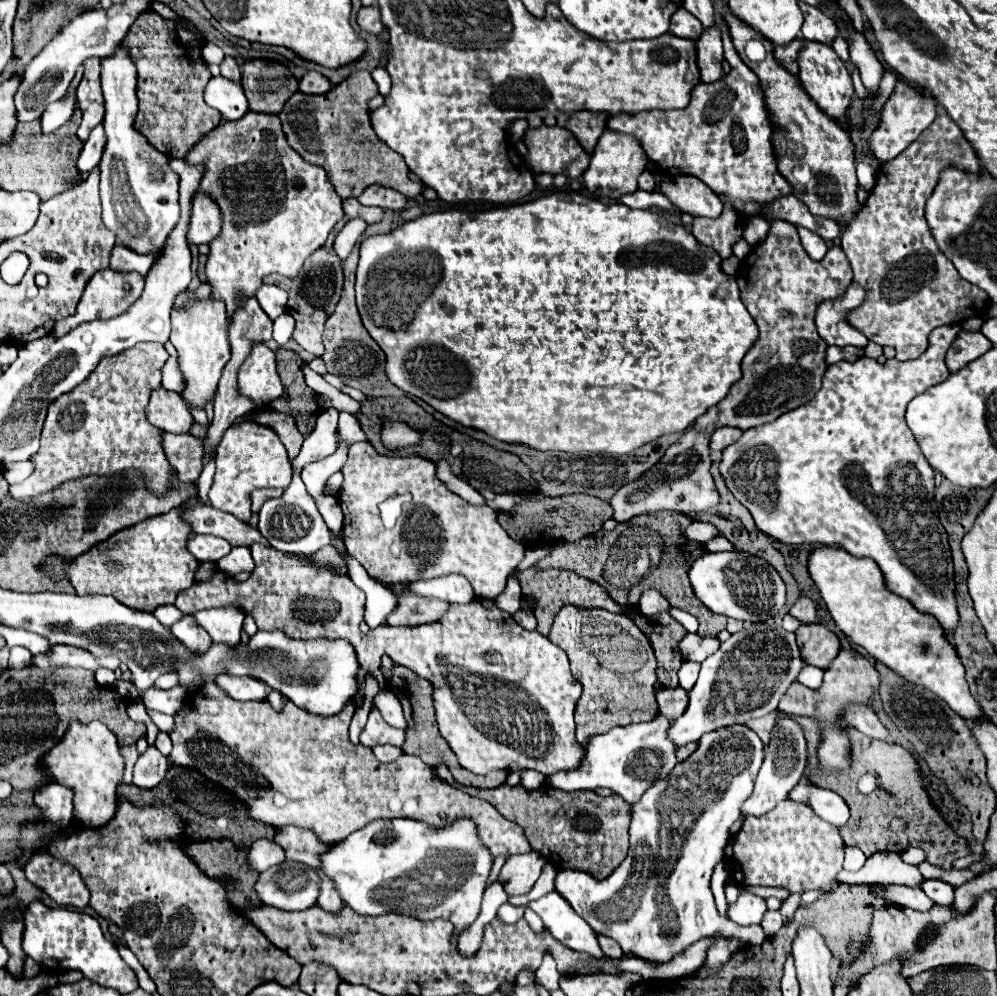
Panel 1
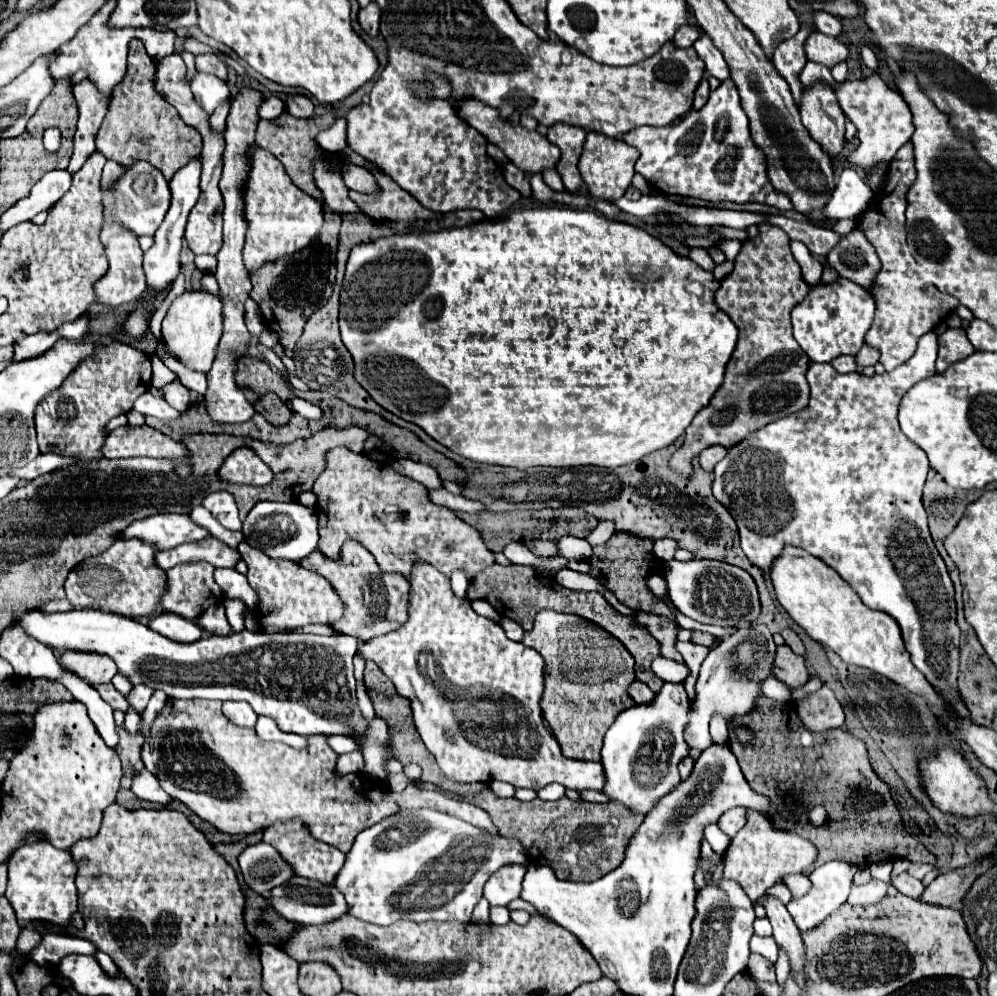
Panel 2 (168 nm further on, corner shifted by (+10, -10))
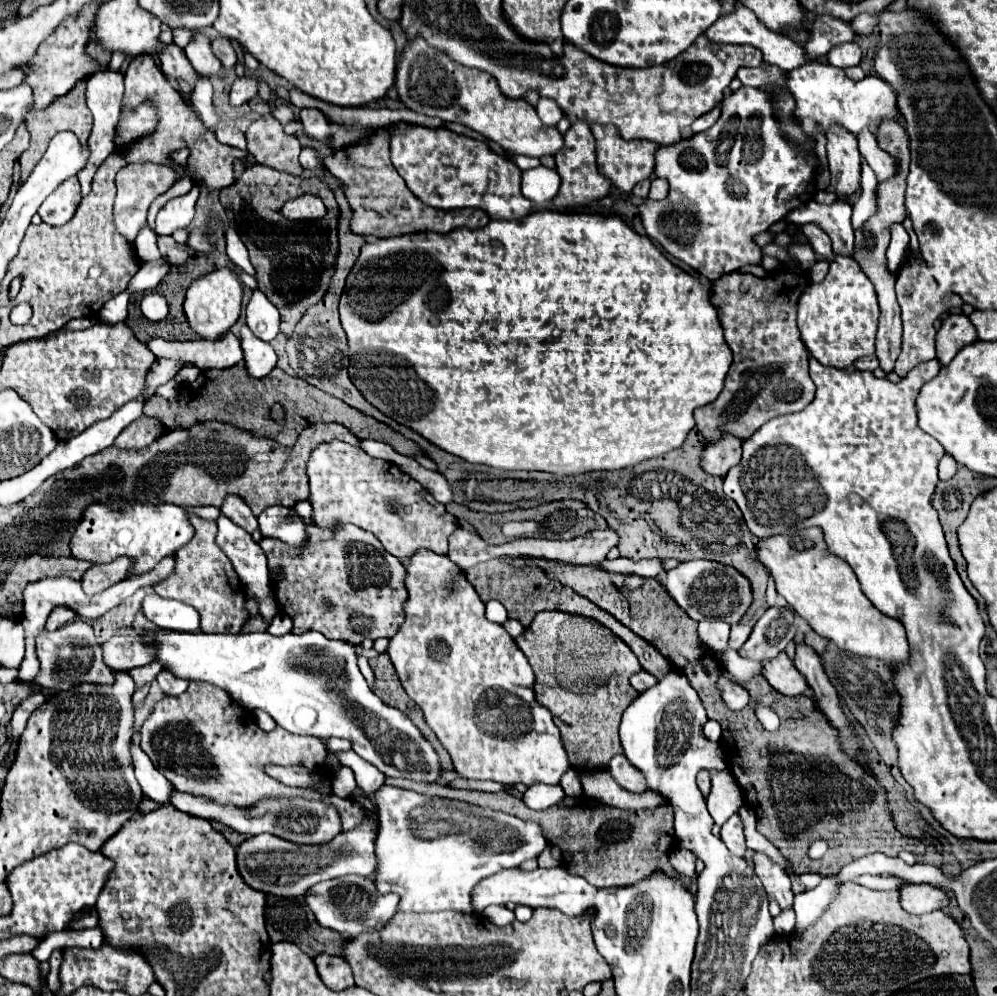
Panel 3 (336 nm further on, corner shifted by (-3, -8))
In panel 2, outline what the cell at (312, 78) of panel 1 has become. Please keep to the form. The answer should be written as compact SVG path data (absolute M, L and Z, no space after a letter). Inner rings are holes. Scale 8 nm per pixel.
M289 96L285 106L287 106L287 114L293 118L311 118L313 116L313 102L305 96Z

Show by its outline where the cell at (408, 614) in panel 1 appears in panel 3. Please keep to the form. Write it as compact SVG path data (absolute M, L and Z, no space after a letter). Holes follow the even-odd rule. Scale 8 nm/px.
M310 524L310 546L306 548L294 548L270 538L262 538L260 546L268 558L268 566L284 570L282 580L278 580L278 584L272 584L272 588L278 596L278 612L290 614L294 620L294 634L318 630L326 638L350 640L352 644L360 644L364 638L392 638L398 632L400 624L406 620L406 568L398 558L382 548L374 534L354 524L344 524L340 532L322 532L322 528L318 528L316 524ZM322 600L330 600L334 608L326 610L322 606Z

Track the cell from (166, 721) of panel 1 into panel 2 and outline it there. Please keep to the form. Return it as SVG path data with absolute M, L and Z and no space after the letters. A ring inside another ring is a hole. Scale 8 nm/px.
M111 682L104 684L91 684L97 692L99 692L99 696L111 706L111 708L119 708L119 710L127 710L127 700L115 690L115 686Z

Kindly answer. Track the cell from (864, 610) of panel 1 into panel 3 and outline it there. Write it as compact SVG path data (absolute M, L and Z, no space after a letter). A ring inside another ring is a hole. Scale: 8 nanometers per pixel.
M806 528L794 534L772 536L756 544L758 562L762 562L776 580L776 590L786 602L812 626L812 630L832 640L840 650L878 658L888 666L910 660L906 628L900 620L882 614L860 590L852 568L824 546L824 536L818 528Z

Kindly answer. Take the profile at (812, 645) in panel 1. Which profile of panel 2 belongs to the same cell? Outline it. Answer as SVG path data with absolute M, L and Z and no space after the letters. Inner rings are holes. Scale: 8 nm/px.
M779 646L773 662L773 676L789 688L799 688L809 680L809 672L805 666L805 660L791 652L789 646Z

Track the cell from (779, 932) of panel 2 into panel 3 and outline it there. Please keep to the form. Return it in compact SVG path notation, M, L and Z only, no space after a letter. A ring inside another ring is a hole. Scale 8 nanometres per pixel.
M756 852L754 864L756 864L754 872L762 880L768 896L774 898L782 910L792 908L794 906L794 892L792 892L790 876L778 864L774 864L766 854Z

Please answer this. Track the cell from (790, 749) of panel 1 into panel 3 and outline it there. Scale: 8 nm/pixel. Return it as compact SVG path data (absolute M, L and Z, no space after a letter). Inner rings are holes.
M740 814L730 816L730 820L720 830L720 838L734 856L744 857L746 844L744 844L744 824L740 820Z

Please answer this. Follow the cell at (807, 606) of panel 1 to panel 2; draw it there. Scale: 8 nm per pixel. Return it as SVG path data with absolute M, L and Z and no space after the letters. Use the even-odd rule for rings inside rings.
M785 628L783 632L781 632L781 636L783 636L783 640L785 640L785 644L795 652L795 654L801 654L801 656L805 656L805 648L803 648L803 642L799 640L799 636L791 630L791 628Z

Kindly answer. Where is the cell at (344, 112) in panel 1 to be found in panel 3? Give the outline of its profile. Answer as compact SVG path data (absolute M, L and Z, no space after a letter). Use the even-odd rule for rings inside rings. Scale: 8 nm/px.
M268 112L256 118L246 130L248 150L254 154L258 164L270 166L278 172L288 172L292 176L302 176L304 168L298 162L298 148L294 136L288 136L280 122Z

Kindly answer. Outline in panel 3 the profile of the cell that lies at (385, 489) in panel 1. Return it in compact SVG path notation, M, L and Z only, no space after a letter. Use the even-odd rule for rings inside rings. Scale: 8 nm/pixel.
M346 442L320 444L310 454L308 478L308 500L314 506L312 522L316 526L336 532L342 524L356 524L372 532L384 550L400 562L408 562L420 548L446 556L448 536L460 528L458 518L450 514L444 504L438 504L422 484L400 472L396 464L372 458L362 448Z

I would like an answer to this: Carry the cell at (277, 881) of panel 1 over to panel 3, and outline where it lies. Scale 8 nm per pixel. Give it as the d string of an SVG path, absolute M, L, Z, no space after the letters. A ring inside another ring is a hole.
M342 876L342 878L324 880L324 882L314 884L306 892L304 902L314 912L314 916L316 916L320 926L336 930L336 932L342 932L346 936L356 936L360 932L370 932L374 928L382 928L382 924L390 916L394 916L396 904L398 904L398 896L394 896L394 894L378 896L378 892L374 892L374 884L372 884L370 878Z

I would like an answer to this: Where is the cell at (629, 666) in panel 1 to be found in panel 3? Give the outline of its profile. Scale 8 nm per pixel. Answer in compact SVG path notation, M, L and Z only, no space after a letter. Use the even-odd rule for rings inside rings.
M538 612L536 620L516 638L516 644L526 652L534 668L538 702L552 712L572 768L576 772L604 770L616 754L622 754L618 740L620 716L626 704L638 698L630 676L640 672L642 666L614 632L598 624L598 644L602 644L602 652L606 652L606 680L602 680L602 672L594 672L594 664L590 664L590 656L586 656L586 636L566 636L566 648L558 648L558 632L562 632L566 620L570 620L566 612Z

